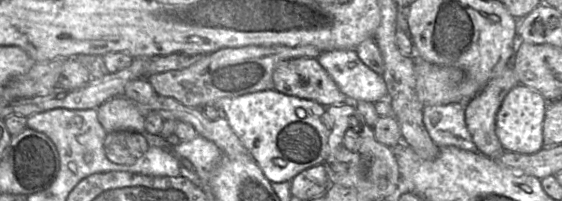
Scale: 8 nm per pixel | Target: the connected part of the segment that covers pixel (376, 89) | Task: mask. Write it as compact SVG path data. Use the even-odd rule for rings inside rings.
M355 50L322 52L317 60L340 91L354 103L375 103L387 99L387 87L383 77L366 66ZM348 62L354 62L355 66L349 68Z

